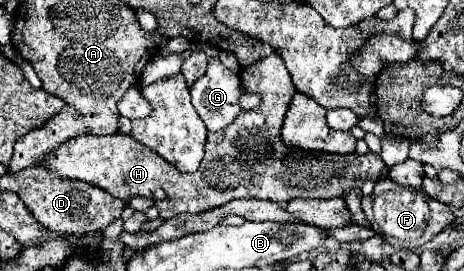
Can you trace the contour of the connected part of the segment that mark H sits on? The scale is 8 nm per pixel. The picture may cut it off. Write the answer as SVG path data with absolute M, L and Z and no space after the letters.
M272 53L256 65L242 69L242 81L248 93L258 93L262 97L262 105L240 113L240 117L236 117L226 129L216 133L210 131L206 139L206 155L200 169L194 173L178 173L154 151L122 133L108 137L74 137L60 145L52 157L46 157L42 167L52 169L62 177L102 187L125 202L134 196L152 199L162 219L172 219L178 213L202 213L232 199L268 199L280 205L296 197L332 199L342 197L344 191L352 187L360 187L366 179L378 181L384 171L384 161L374 153L334 155L284 145L280 129L284 113L296 95L296 87L292 85L290 73L280 55Z

